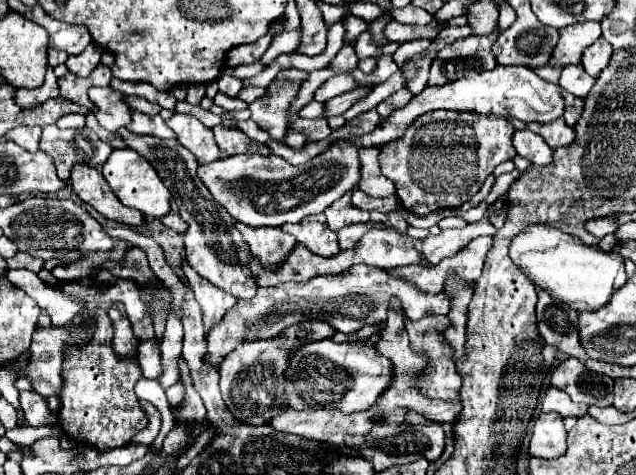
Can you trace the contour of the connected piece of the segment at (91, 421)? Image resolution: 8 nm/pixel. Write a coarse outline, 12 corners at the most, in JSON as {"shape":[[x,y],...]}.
{"shape":[[111,319],[63,363],[59,423],[73,441],[125,447],[147,427],[141,369],[111,351]]}

